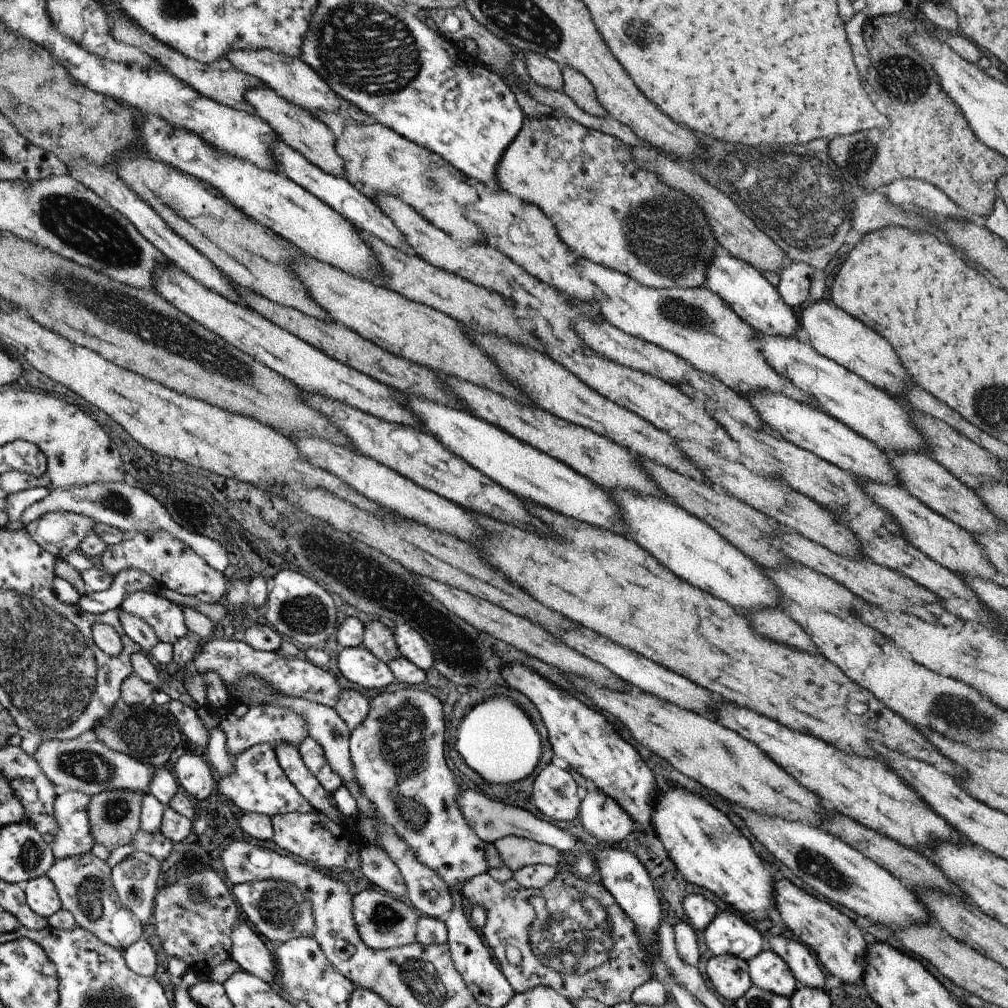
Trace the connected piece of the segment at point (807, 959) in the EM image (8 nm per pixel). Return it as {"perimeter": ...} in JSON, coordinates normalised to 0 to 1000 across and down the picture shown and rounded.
{"perimeter":[[[776,928],[764,929],[762,934],[764,935],[764,940],[784,960],[792,978],[817,981],[819,968],[813,962],[811,949],[798,936],[795,934],[790,935],[791,933]]]}

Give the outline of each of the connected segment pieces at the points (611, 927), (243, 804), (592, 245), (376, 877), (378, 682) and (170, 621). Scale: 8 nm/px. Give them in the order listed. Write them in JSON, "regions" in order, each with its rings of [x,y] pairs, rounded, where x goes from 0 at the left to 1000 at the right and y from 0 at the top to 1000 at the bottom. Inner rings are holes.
{"regions":[[[[559,861],[554,864],[554,869],[550,869],[550,873],[546,873],[546,877],[542,877],[539,882],[533,881],[520,881],[516,879],[512,872],[508,871],[501,875],[492,874],[484,866],[472,868],[466,873],[463,873],[457,882],[457,888],[460,893],[463,893],[469,900],[476,898],[482,905],[482,914],[477,921],[479,934],[484,940],[490,945],[488,948],[494,952],[494,958],[496,958],[496,964],[504,971],[510,984],[517,985],[520,982],[526,982],[526,980],[532,980],[534,977],[546,978],[552,982],[552,984],[558,986],[560,990],[569,994],[569,992],[575,992],[575,990],[588,990],[594,992],[601,998],[608,999],[615,994],[623,994],[626,992],[627,985],[631,980],[637,978],[641,973],[647,971],[647,944],[654,946],[654,942],[651,938],[647,940],[641,940],[639,937],[635,937],[635,931],[631,929],[631,917],[625,913],[625,910],[612,896],[612,893],[607,889],[606,885],[601,883],[601,880],[591,871],[577,872],[569,862]],[[502,938],[512,938],[516,942],[518,948],[518,954],[514,958],[508,957],[502,950]]],[[[252,738],[232,752],[232,766],[228,770],[217,772],[217,789],[228,792],[236,802],[242,806],[254,806],[271,811],[284,807],[313,806],[313,802],[296,786],[295,782],[286,774],[284,767],[274,752],[274,747],[268,738]]],[[[548,113],[545,116],[525,117],[522,115],[518,122],[518,127],[514,132],[514,135],[508,140],[508,143],[502,147],[502,151],[498,154],[498,159],[494,163],[494,169],[492,169],[492,179],[496,183],[496,187],[504,189],[506,192],[515,194],[520,200],[531,202],[544,214],[544,218],[550,222],[556,238],[565,246],[572,254],[581,256],[589,262],[595,262],[595,264],[601,264],[605,268],[612,268],[621,274],[631,278],[633,282],[643,284],[643,286],[650,287],[664,287],[664,286],[692,286],[698,285],[700,282],[700,266],[704,264],[708,252],[712,248],[716,247],[712,242],[704,222],[702,222],[702,216],[698,214],[698,208],[687,198],[683,196],[683,192],[675,190],[675,188],[669,188],[665,187],[663,183],[655,181],[655,177],[643,169],[637,169],[629,163],[627,159],[627,153],[625,153],[625,144],[619,143],[617,139],[605,135],[605,133],[599,133],[597,130],[581,127],[576,123],[573,123],[570,119],[562,116],[560,113]]],[[[363,837],[356,841],[358,865],[361,866],[361,877],[377,881],[380,885],[388,886],[403,893],[403,875],[397,863],[385,846],[371,837]]],[[[360,640],[340,642],[335,649],[335,663],[347,677],[363,685],[379,685],[393,677],[387,662]]],[[[145,586],[129,587],[122,593],[120,603],[147,617],[161,637],[172,640],[188,627],[181,602],[161,590]]]]}

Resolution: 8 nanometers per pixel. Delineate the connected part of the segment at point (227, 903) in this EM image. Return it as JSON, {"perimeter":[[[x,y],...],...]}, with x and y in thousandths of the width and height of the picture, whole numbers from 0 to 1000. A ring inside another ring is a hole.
{"perimeter":[[[210,862],[196,865],[196,867],[188,867],[188,869],[181,869],[173,877],[167,877],[167,879],[156,883],[152,891],[153,923],[159,930],[161,940],[163,940],[166,948],[175,948],[175,950],[181,951],[188,963],[201,966],[204,969],[208,967],[216,956],[220,956],[222,952],[230,950],[230,929],[232,921],[238,915],[236,909],[238,909],[238,905],[236,905],[236,899],[232,895],[232,889],[230,889],[228,881],[224,879],[224,875],[218,871],[218,868],[214,867]],[[192,879],[200,881],[200,887],[202,887],[202,893],[200,895],[194,895],[190,891],[190,881]]]}

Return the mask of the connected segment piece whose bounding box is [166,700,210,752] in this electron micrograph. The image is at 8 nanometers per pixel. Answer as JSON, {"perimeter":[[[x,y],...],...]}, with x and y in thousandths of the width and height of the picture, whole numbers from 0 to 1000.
{"perimeter":[[[171,694],[165,700],[173,710],[176,710],[177,718],[180,718],[181,726],[185,727],[188,741],[202,746],[208,734],[208,728],[192,703],[177,694]]]}

